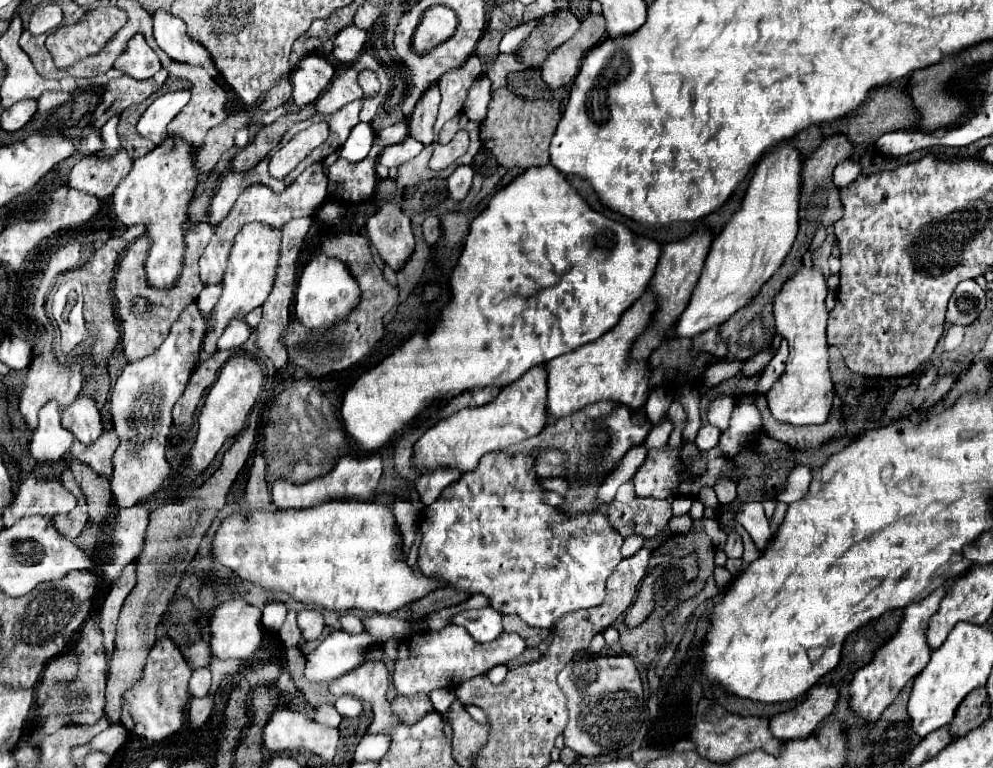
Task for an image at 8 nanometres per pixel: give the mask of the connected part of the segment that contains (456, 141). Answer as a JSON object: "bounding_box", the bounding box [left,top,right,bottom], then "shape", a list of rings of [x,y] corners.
{"bounding_box":[429,131,469,169],"shape":[[[459,131],[445,145],[441,145],[439,141],[435,141],[435,151],[433,151],[433,157],[429,161],[429,167],[431,169],[445,169],[455,159],[459,159],[465,153],[465,149],[469,149],[469,135],[465,131]]]}

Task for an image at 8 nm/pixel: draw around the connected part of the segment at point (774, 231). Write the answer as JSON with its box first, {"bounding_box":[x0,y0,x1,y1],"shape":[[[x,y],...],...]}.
{"bounding_box":[675,145,801,339],"shape":[[[777,145],[759,161],[741,209],[711,243],[703,273],[691,293],[689,305],[675,325],[679,339],[695,337],[725,323],[733,313],[745,307],[755,293],[759,293],[763,283],[769,281],[781,267],[797,235],[799,187],[801,159],[793,145]]]}

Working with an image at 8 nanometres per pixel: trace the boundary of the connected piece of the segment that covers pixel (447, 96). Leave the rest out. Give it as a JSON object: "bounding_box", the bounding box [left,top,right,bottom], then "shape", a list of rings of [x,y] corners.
{"bounding_box":[435,55,481,137],"shape":[[[473,55],[465,65],[445,73],[437,85],[441,89],[441,107],[435,121],[435,137],[439,137],[439,131],[445,121],[449,121],[453,115],[457,115],[463,109],[465,97],[469,93],[469,85],[481,75],[481,61]]]}

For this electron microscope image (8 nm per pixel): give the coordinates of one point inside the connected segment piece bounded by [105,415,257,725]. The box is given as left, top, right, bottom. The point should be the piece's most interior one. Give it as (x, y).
(175, 531)

